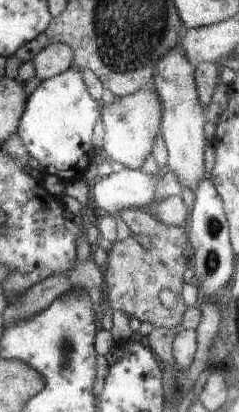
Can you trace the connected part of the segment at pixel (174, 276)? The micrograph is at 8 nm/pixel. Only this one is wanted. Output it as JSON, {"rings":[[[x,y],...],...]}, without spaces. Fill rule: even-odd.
{"rings":[[[125,209],[119,212],[120,218],[130,229],[131,235],[122,241],[117,241],[112,245],[108,253],[108,264],[104,270],[104,279],[106,280],[105,298],[112,309],[122,310],[131,317],[137,318],[139,321],[147,321],[153,327],[178,327],[182,324],[185,311],[188,309],[186,300],[181,296],[183,292],[183,274],[187,270],[187,248],[189,248],[189,240],[183,232],[183,226],[174,227],[160,221],[151,211],[144,209]],[[136,234],[145,234],[148,236],[151,247],[145,250],[137,240]],[[163,290],[172,290],[177,296],[177,303],[173,309],[167,309],[163,306],[159,294]]]}

